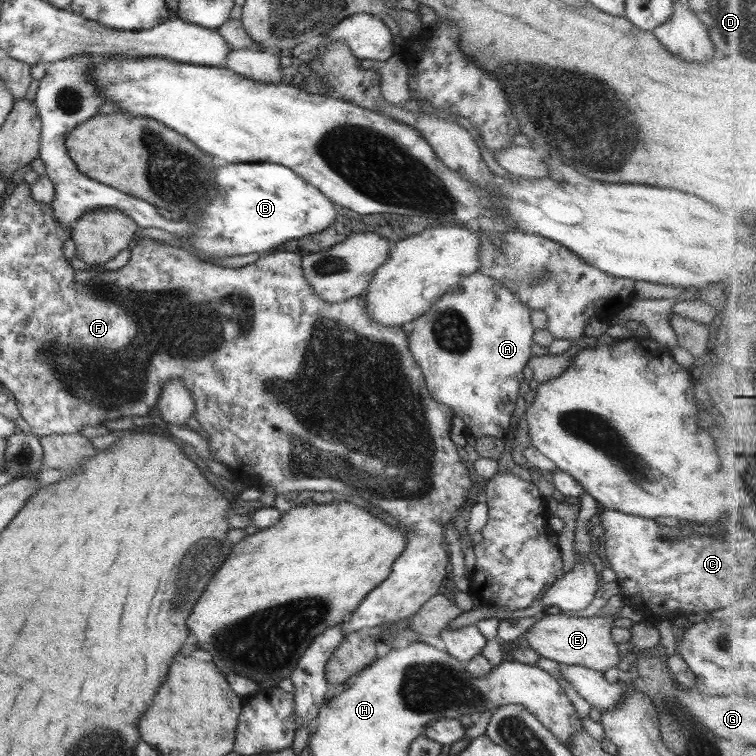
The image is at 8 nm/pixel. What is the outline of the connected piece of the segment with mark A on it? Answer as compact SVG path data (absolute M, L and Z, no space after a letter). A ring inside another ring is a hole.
M475 272L469 276L464 276L461 280L451 285L451 288L443 293L443 296L440 296L427 312L424 312L419 318L413 320L413 329L407 333L408 347L415 357L416 363L419 364L422 370L427 390L432 396L431 399L446 404L451 408L454 416L461 418L466 435L473 436L473 438L477 438L478 436L490 436L502 439L505 427L511 422L513 408L515 408L515 400L517 400L518 397L517 388L519 388L519 384L524 382L527 378L526 366L531 356L529 348L531 348L531 336L533 336L534 329L529 321L529 311L530 308L525 306L525 304L517 298L516 294L513 294L507 287L504 287L497 279L492 279L484 274Z

